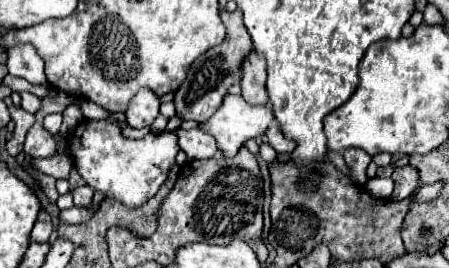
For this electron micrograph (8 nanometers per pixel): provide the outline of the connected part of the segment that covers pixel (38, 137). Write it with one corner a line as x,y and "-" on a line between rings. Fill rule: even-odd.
44,106
38,114
36,114
36,122
34,126
28,130
26,134
26,142
24,142
24,152
32,158
46,158
56,154
56,140
54,136
42,126
42,116
46,110
54,110
54,106

